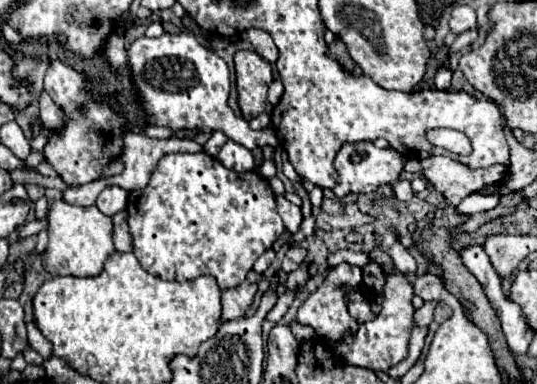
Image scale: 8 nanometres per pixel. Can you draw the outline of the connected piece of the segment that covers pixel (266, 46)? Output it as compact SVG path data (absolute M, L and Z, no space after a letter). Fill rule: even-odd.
M249 29L249 31L245 31L245 37L247 37L247 41L251 41L255 53L269 63L275 64L279 52L269 33L265 33L265 31L261 31L261 29Z

